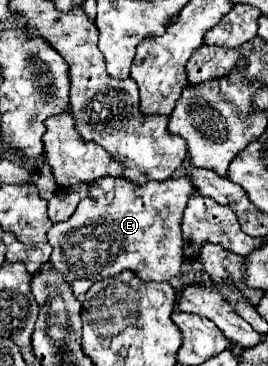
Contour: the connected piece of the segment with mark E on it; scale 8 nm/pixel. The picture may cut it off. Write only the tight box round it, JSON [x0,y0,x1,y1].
[48,176,196,298]

